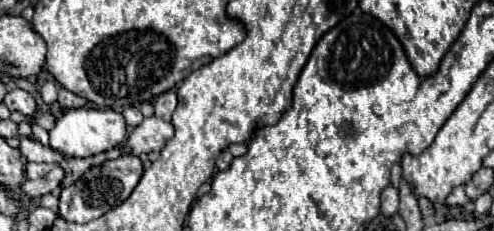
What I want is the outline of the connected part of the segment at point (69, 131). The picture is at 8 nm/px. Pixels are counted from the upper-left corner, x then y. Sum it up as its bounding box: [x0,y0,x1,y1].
[50,108,128,158]

